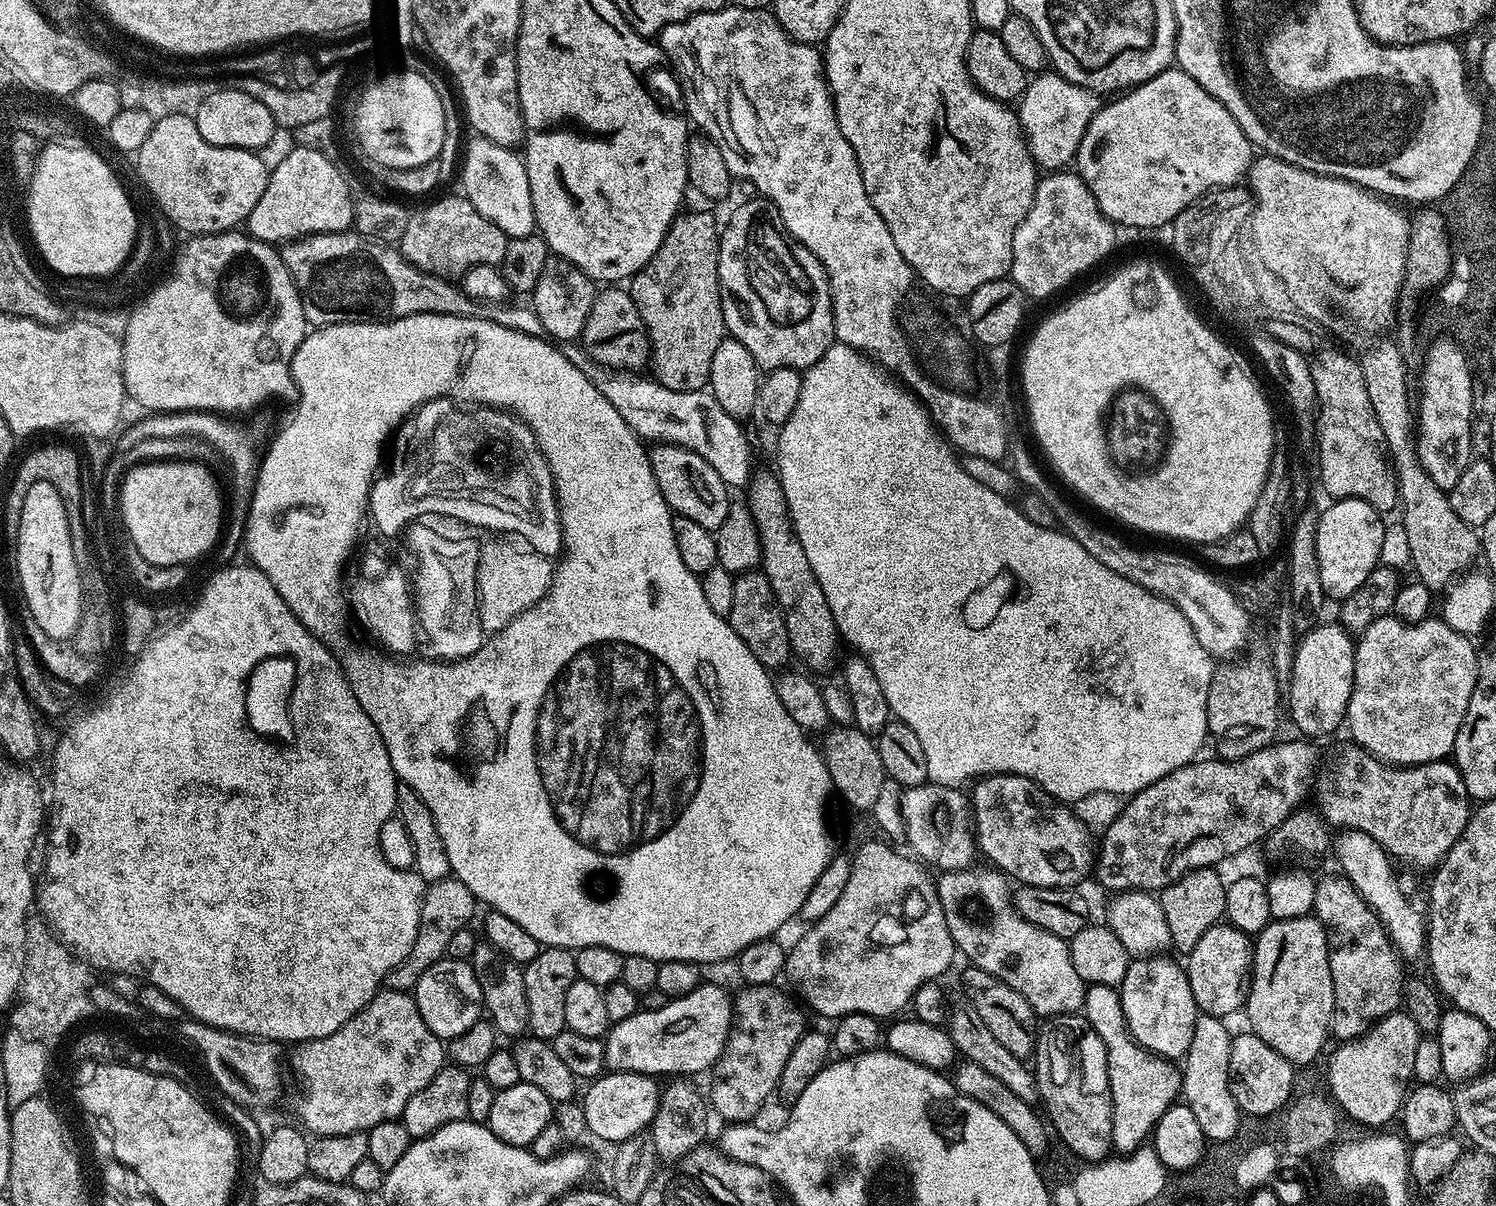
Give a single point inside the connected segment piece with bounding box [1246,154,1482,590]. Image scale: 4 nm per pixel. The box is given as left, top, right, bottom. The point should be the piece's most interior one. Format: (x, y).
(1349, 245)

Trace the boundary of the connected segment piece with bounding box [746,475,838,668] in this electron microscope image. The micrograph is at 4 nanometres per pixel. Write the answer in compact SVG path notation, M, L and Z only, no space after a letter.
M772 475L765 480L758 480L747 485L746 503L758 526L762 571L784 612L792 655L797 661L805 660L812 668L828 668L836 656L836 644L838 645L834 614L830 614L830 606L826 606L826 594L822 594L822 586L818 586L818 578L814 578L814 570L810 570L802 542L798 542L796 533L792 531L779 479Z

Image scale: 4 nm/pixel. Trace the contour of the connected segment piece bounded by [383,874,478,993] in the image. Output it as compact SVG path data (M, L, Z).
M449 874L444 880L431 881L424 889L418 922L418 938L414 938L414 946L410 946L410 954L406 954L406 958L402 958L402 962L398 962L398 966L386 974L383 987L393 992L411 993L415 989L418 978L422 978L422 974L426 974L430 966L447 957L450 937L473 923L471 920L476 908L478 909L476 896L455 876Z

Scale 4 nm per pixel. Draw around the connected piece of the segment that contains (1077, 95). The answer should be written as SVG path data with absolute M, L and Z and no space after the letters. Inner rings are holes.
M1045 70L1033 75L1028 82L1028 89L1018 101L1018 115L1020 127L1024 129L1024 138L1028 141L1028 149L1033 160L1044 170L1064 170L1075 161L1076 151L1086 134L1086 126L1102 107L1102 100L1097 93L1089 88L1083 88L1077 84L1070 83L1066 77L1052 70Z

